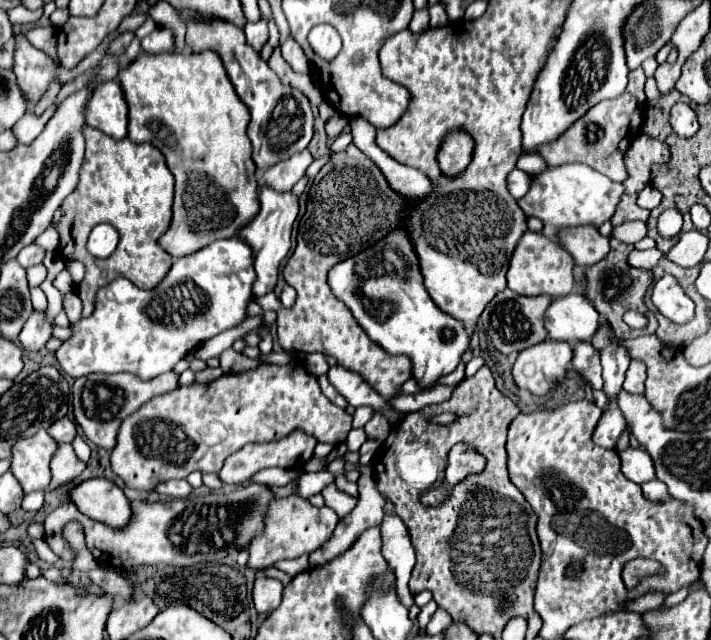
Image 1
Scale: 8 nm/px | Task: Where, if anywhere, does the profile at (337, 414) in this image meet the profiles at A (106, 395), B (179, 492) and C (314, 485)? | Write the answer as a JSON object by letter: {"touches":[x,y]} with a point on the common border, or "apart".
{"A":{"touches":[136,411]},"B":{"touches":[167,480]},"C":"apart"}

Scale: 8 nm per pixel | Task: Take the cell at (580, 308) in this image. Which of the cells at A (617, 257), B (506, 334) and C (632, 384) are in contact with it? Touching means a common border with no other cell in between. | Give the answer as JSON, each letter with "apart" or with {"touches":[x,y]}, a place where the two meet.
{"A":{"touches":[594,306]},"B":{"touches":[543,319]},"C":"apart"}

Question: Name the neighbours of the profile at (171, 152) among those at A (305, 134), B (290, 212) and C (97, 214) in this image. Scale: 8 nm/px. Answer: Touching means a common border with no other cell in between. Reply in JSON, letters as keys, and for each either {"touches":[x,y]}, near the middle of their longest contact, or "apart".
{"A":{"touches":[239,98]},"B":{"touches":[255,215]},"C":{"touches":[174,190]}}

